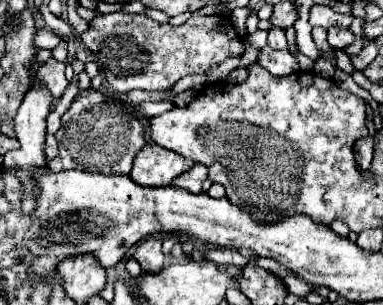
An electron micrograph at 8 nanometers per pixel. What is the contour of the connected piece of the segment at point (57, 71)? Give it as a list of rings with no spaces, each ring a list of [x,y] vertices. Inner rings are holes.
[[[52,58],[52,60],[46,62],[46,64],[40,68],[40,72],[38,72],[38,80],[40,80],[42,84],[46,84],[46,88],[50,88],[50,92],[52,92],[52,96],[54,96],[56,100],[64,94],[64,90],[66,90],[66,86],[68,86],[68,80],[66,80],[66,76],[64,76],[64,70],[66,70],[66,64]]]

